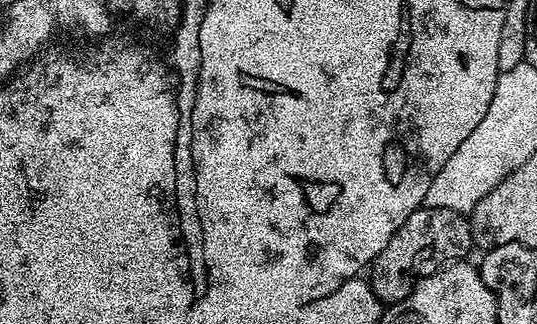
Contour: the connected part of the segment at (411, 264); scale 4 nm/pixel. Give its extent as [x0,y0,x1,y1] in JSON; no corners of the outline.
[367,205,474,305]

